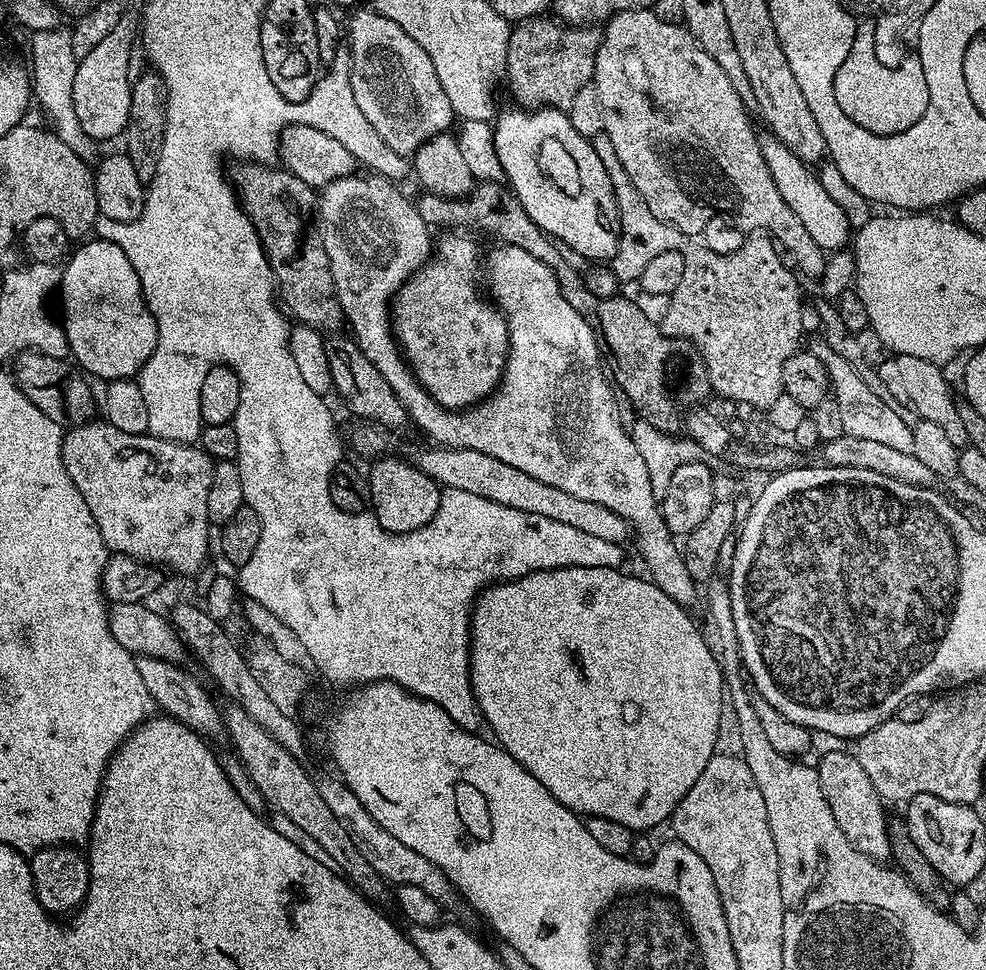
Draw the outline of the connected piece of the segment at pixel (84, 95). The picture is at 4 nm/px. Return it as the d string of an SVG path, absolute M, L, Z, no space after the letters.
M124 16L114 34L110 34L94 52L84 54L82 65L75 70L71 86L73 119L92 140L110 140L127 131L132 101L132 80L126 75L128 46L136 26Z

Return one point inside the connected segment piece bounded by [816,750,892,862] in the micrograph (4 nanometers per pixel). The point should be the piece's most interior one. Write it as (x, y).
(857, 807)

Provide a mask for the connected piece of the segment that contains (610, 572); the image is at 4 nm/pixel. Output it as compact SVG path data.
M590 566L551 568L541 572L531 572L517 580L506 580L485 588L476 597L476 602L472 606L472 631L470 633L468 665L470 666L470 678L472 679L476 704L480 707L480 715L486 728L493 732L491 735L494 737L495 743L506 749L530 774L534 774L534 778L538 778L538 782L542 782L542 786L546 786L546 790L550 790L550 794L554 794L554 798L558 802L562 802L562 806L566 806L571 812L583 814L585 817L610 818L610 822L622 822L622 826L631 828L636 834L650 830L646 828L658 827L663 820L665 823L678 806L678 802L682 802L682 798L686 798L690 786L694 786L694 782L698 782L698 774L702 774L702 770L706 770L706 762L710 762L710 758L716 755L715 738L718 735L718 718L721 717L723 694L726 691L722 670L718 666L716 656L708 645L706 636L700 633L699 626L688 617L688 612L689 609L685 605L674 602L674 598L670 598L670 594L663 592L657 584L653 584L651 579L627 577L621 574L618 568L591 568Z

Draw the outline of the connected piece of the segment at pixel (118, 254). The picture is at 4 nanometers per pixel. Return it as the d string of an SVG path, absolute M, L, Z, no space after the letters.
M88 238L81 244L84 245L67 259L68 265L63 265L58 289L58 304L60 300L64 307L62 323L68 339L68 352L79 370L89 377L97 376L103 382L127 380L135 377L150 354L154 354L158 342L156 320L144 300L138 274L134 266L130 266L130 258L126 258L122 246L114 246L114 242L99 238Z

